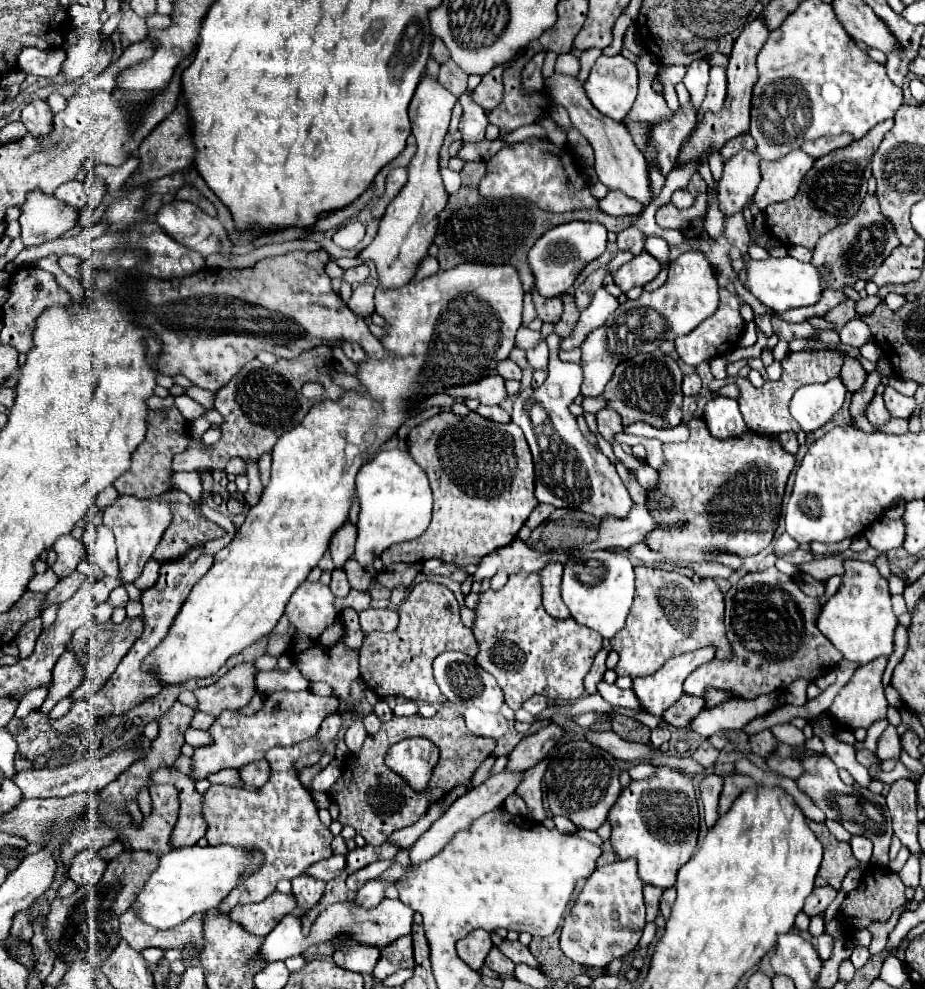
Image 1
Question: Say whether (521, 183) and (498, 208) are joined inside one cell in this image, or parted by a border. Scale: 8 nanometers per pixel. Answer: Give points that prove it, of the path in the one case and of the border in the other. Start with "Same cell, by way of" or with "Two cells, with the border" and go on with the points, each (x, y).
Two cells, with the border (487, 162), (487, 175), (479, 184), (479, 192), (485, 198), (522, 198), (527, 199), (529, 202), (534, 202), (541, 210), (550, 211)

